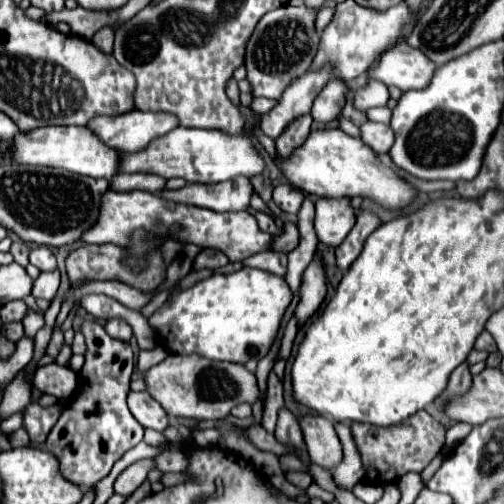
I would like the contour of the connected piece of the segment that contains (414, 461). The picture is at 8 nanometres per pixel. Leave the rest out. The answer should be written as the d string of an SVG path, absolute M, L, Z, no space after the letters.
M419 411L413 417L409 417L403 425L395 429L381 429L373 425L351 425L353 439L357 443L357 449L361 453L363 465L367 469L365 483L371 485L387 485L397 481L401 475L409 471L423 471L431 459L441 451L445 441L445 427L435 421L427 411Z

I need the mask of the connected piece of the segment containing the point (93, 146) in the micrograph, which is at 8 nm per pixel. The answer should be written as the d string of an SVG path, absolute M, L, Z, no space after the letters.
M43 127L29 133L17 133L13 139L13 159L23 165L43 165L43 167L55 167L65 169L77 175L89 175L89 177L105 177L111 181L119 173L121 163L121 151L105 145L91 133L91 129L85 127Z

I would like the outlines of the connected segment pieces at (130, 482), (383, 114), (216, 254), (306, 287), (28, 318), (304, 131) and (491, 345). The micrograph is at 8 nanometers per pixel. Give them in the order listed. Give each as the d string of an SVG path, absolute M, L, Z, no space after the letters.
M143 459L143 461L135 461L135 465L129 465L115 481L115 493L121 495L131 495L149 475L151 469L155 469L155 461L153 459Z
M381 107L381 109L369 109L369 111L367 111L367 119L369 119L369 121L389 123L389 119L391 119L391 109L387 109L387 107Z
M203 249L197 257L195 257L195 263L193 263L193 271L199 271L203 267L225 267L229 263L227 255L221 253L219 249Z
M313 259L313 263L303 273L301 301L295 309L295 317L299 319L299 325L303 325L319 309L321 301L325 299L325 293L327 293L327 285L325 285L323 265Z
M29 309L27 315L23 317L23 327L25 327L25 335L35 337L35 333L43 327L43 315L33 311L33 309Z
M305 115L305 117L299 117L297 121L293 121L287 131L283 131L283 135L275 141L275 149L277 149L277 159L289 159L295 149L299 149L305 139L309 137L309 127L311 127L313 119L311 115Z
M483 330L475 341L474 349L492 353L497 351L497 346L492 335L487 330Z

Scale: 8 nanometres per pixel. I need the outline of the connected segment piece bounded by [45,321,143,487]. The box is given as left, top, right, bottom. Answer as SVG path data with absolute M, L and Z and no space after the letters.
M83 321L81 329L79 329L85 337L85 365L79 371L79 383L75 393L71 395L71 399L67 401L59 421L55 423L55 427L51 429L47 441L45 441L45 449L59 461L59 473L71 481L73 485L79 487L93 487L97 481L101 481L113 467L113 463L123 457L125 451L133 449L141 439L143 439L143 427L135 421L135 417L129 413L127 409L127 393L129 393L129 381L131 381L131 373L133 373L133 351L129 347L129 343L113 339L107 335L107 331L103 329L101 323L97 321Z

